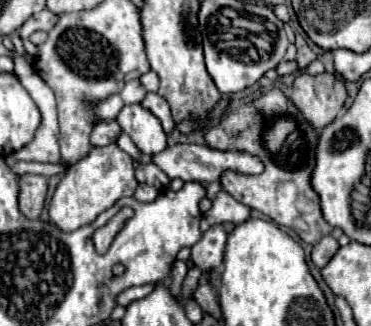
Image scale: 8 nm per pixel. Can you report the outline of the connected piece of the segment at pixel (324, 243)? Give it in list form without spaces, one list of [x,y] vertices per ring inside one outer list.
[[[323,236],[315,246],[313,246],[313,252],[311,252],[311,262],[317,266],[317,268],[323,268],[333,256],[335,252],[339,250],[339,244],[333,236]]]

